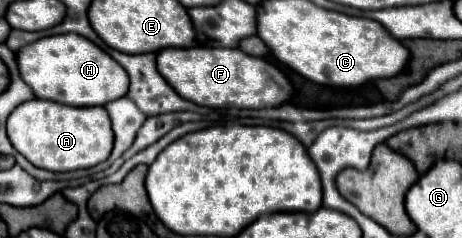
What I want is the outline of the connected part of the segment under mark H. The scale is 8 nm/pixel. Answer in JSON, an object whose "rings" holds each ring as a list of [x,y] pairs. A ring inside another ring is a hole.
{"rings":[[[57,34],[23,46],[17,54],[23,82],[37,98],[69,106],[105,106],[127,94],[127,72],[99,46],[79,34]]]}

